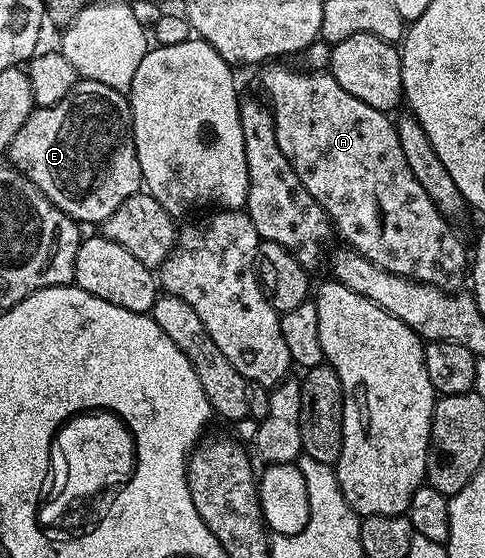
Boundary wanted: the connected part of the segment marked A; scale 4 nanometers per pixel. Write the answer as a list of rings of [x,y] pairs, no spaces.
[[[283,64],[268,65],[266,67],[268,70],[263,74],[263,90],[267,93],[268,99],[266,98],[266,101],[269,103],[269,109],[275,121],[277,144],[281,148],[281,152],[285,152],[285,160],[289,160],[293,172],[297,172],[301,184],[305,184],[309,196],[313,196],[313,200],[317,200],[317,204],[321,204],[321,208],[331,219],[338,237],[340,234],[347,241],[344,243],[350,249],[360,254],[365,260],[377,264],[382,270],[399,274],[401,277],[411,278],[414,282],[423,282],[426,286],[435,286],[438,290],[446,292],[458,291],[462,287],[459,285],[462,282],[464,285],[465,279],[469,274],[468,247],[467,250],[463,247],[463,242],[459,239],[458,232],[451,227],[454,225],[440,212],[437,204],[433,200],[429,200],[425,188],[421,188],[421,184],[417,184],[417,176],[413,176],[413,172],[409,168],[409,160],[405,160],[405,155],[401,153],[401,140],[397,140],[394,121],[384,111],[377,108],[369,108],[369,104],[365,104],[365,100],[357,100],[357,96],[352,96],[349,92],[345,92],[345,88],[341,88],[341,84],[337,84],[337,80],[330,72],[308,72],[303,68],[290,70],[287,66],[279,65]]]

